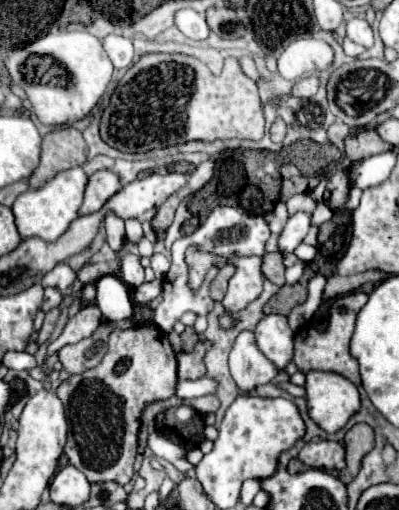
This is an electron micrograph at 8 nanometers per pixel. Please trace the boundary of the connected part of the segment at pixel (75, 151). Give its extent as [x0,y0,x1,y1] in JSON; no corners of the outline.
[34,126,86,182]

